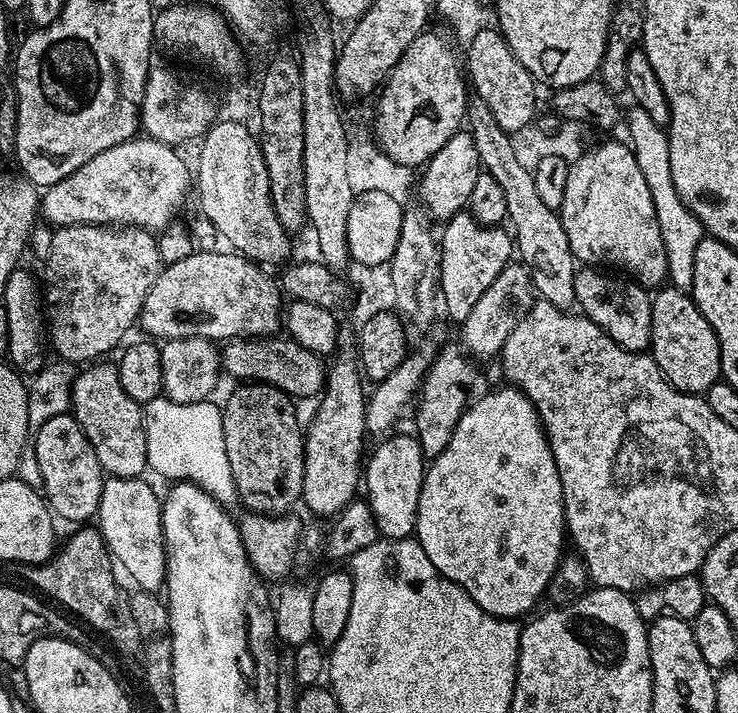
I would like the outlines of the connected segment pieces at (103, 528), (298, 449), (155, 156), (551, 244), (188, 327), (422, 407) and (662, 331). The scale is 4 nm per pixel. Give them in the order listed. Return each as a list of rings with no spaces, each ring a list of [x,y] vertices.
[[[108,476],[102,486],[98,527],[108,544],[108,551],[112,553],[113,561],[121,569],[124,567],[128,571],[129,578],[136,583],[135,587],[155,593],[165,587],[168,563],[160,513],[162,500],[159,495],[156,497],[155,490],[146,481],[147,479],[138,476]]]
[[[246,382],[237,385],[229,400],[222,406],[222,434],[226,442],[226,458],[230,461],[230,468],[234,478],[236,491],[242,497],[250,498],[246,504],[249,511],[256,514],[286,514],[292,510],[292,506],[301,499],[303,490],[303,478],[305,468],[305,454],[304,454],[304,430],[302,424],[298,420],[298,414],[295,406],[292,404],[293,399],[289,393],[278,390],[269,384],[263,382]]]
[[[144,134],[122,142],[118,146],[110,146],[110,150],[102,150],[102,154],[94,154],[86,166],[78,166],[74,174],[62,178],[62,182],[51,184],[43,189],[40,212],[49,225],[66,224],[106,224],[109,226],[127,226],[130,228],[146,228],[156,234],[168,227],[177,219],[180,207],[184,204],[188,192],[190,196],[190,164],[179,156],[177,149],[170,144],[163,144]]]
[[[475,94],[468,97],[466,128],[474,138],[474,146],[478,146],[481,169],[490,173],[502,186],[510,228],[514,233],[514,248],[519,259],[532,273],[532,286],[537,297],[559,308],[571,309],[576,304],[574,278],[578,271],[578,261],[572,255],[557,209],[542,203],[542,197],[534,187],[532,168],[520,161],[512,145],[513,137],[502,130],[502,126],[498,126],[494,114],[490,114],[490,106],[486,106],[486,102],[482,102],[482,98]]]
[[[193,250],[182,262],[161,267],[154,286],[146,293],[146,302],[138,321],[144,327],[143,335],[157,341],[177,340],[201,336],[213,342],[227,342],[233,338],[272,338],[282,328],[282,289],[275,279],[267,276],[265,269],[254,260],[231,250],[224,252],[200,252]]]
[[[453,342],[444,344],[429,366],[423,383],[420,385],[418,399],[414,404],[414,409],[416,408],[414,432],[425,457],[435,458],[438,454],[442,454],[442,450],[446,450],[446,446],[450,443],[450,438],[454,434],[454,426],[458,426],[465,408],[470,403],[468,387],[476,380],[475,366],[477,367],[463,347]]]
[[[664,286],[652,296],[652,343],[650,355],[656,365],[662,370],[662,374],[679,392],[693,394],[707,393],[710,386],[714,386],[721,379],[720,370],[720,343],[716,332],[706,322],[706,318],[698,310],[698,306],[692,301],[691,295],[685,289]]]

